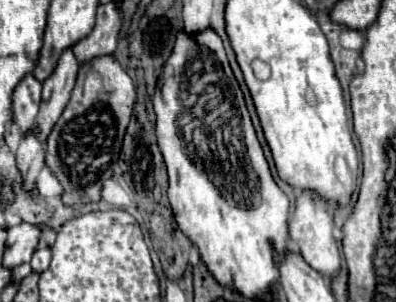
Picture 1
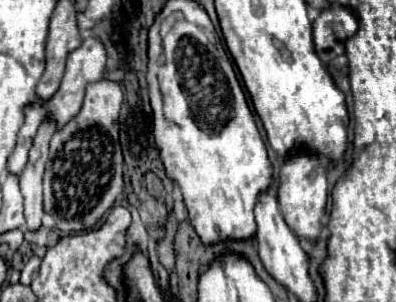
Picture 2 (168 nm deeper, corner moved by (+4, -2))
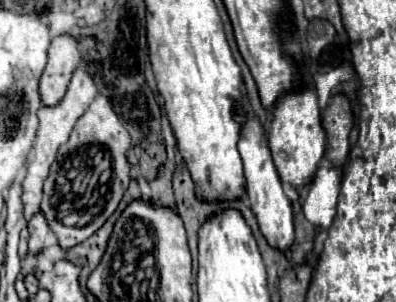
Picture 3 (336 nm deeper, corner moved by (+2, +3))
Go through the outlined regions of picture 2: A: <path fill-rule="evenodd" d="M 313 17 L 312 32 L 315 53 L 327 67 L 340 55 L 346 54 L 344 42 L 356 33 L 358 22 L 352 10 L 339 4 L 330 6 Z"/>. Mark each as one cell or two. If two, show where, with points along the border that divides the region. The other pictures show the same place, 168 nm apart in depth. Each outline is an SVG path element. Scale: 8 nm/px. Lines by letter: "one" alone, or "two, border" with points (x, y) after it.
A: one

